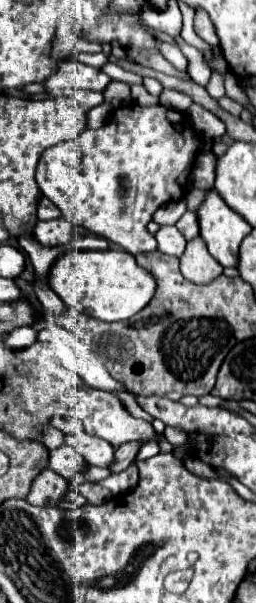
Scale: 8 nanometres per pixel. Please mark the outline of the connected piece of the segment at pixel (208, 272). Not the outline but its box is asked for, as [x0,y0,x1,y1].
[180,237,222,283]

